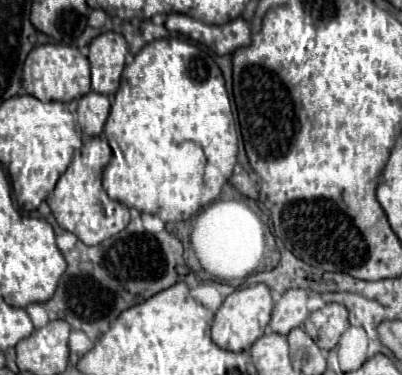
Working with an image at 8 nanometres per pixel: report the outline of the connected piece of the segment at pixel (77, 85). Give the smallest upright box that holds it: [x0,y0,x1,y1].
[22,44,90,102]

